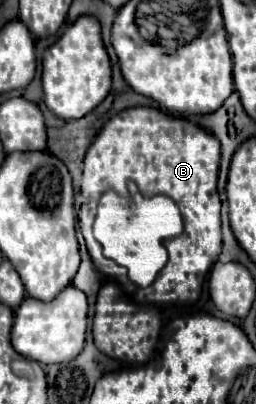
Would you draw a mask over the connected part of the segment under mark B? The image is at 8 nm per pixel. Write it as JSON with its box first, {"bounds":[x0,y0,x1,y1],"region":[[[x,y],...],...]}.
{"bounds":[79,107,229,303],"region":[[[131,107],[109,119],[87,149],[81,181],[83,205],[79,209],[79,227],[87,241],[87,249],[95,269],[103,275],[121,279],[123,289],[131,287],[127,275],[123,273],[123,267],[103,257],[101,245],[95,241],[91,227],[103,189],[115,189],[117,193],[125,195],[125,183],[135,181],[143,197],[171,197],[181,211],[185,227],[181,235],[165,241],[165,247],[169,251],[167,265],[157,275],[153,285],[147,289],[137,289],[137,295],[133,295],[133,299],[151,303],[197,301],[207,273],[211,272],[215,263],[220,262],[218,258],[222,250],[222,232],[219,211],[222,206],[229,207],[229,201],[222,202],[217,195],[220,156],[220,142],[215,141],[211,133],[187,119],[169,117],[159,109]]]}

